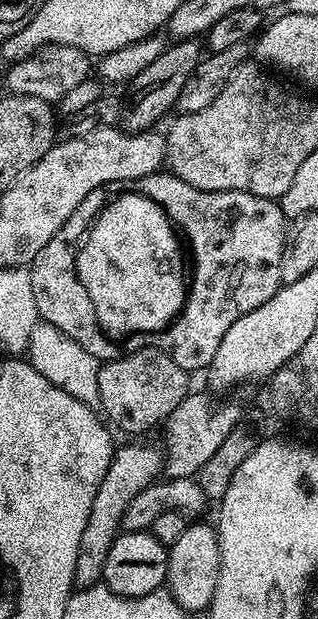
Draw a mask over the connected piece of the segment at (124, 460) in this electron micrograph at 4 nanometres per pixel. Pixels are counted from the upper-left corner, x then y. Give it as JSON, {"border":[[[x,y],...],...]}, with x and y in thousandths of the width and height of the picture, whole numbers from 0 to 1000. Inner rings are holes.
{"border":[[[399,712],[390,722],[358,724],[349,743],[330,758],[327,771],[305,784],[289,806],[280,832],[267,842],[267,855],[255,861],[255,877],[242,887],[242,913],[236,914],[236,942],[252,950],[280,948],[314,940],[336,890],[365,864],[377,863],[374,837],[387,824],[456,788],[503,772],[500,729],[487,722],[459,722],[450,712]]]}

